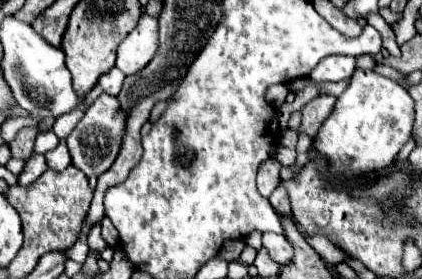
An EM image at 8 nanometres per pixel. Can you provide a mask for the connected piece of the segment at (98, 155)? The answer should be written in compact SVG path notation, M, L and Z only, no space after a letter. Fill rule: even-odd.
M101 94L85 112L81 122L75 126L75 130L65 138L65 144L69 148L69 154L73 158L73 166L83 170L87 178L101 176L117 158L121 138L125 130L125 114L119 108L117 98Z

